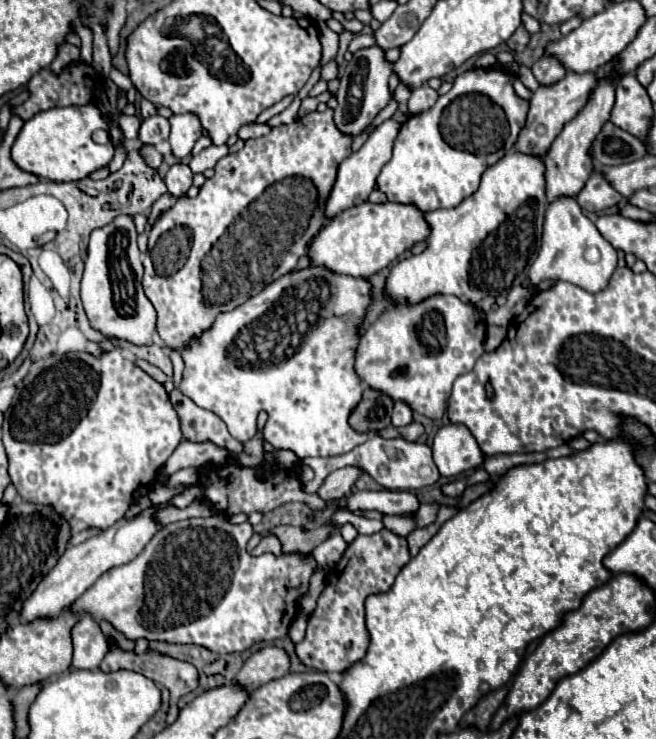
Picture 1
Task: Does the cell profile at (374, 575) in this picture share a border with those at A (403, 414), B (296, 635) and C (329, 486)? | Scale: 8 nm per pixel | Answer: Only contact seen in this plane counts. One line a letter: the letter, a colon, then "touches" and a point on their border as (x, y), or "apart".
A: apart
B: touches (305, 628)
C: apart

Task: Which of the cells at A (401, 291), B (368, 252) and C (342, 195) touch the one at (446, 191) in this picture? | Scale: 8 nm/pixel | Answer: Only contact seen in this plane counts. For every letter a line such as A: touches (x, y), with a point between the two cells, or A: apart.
A: touches (476, 188)
B: touches (407, 204)
C: touches (390, 156)

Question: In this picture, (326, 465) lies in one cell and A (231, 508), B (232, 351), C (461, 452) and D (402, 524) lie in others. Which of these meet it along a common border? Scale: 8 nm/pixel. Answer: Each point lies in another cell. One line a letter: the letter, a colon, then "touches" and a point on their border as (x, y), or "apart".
A: touches (308, 491)
B: touches (335, 455)
C: touches (434, 463)
D: apart

